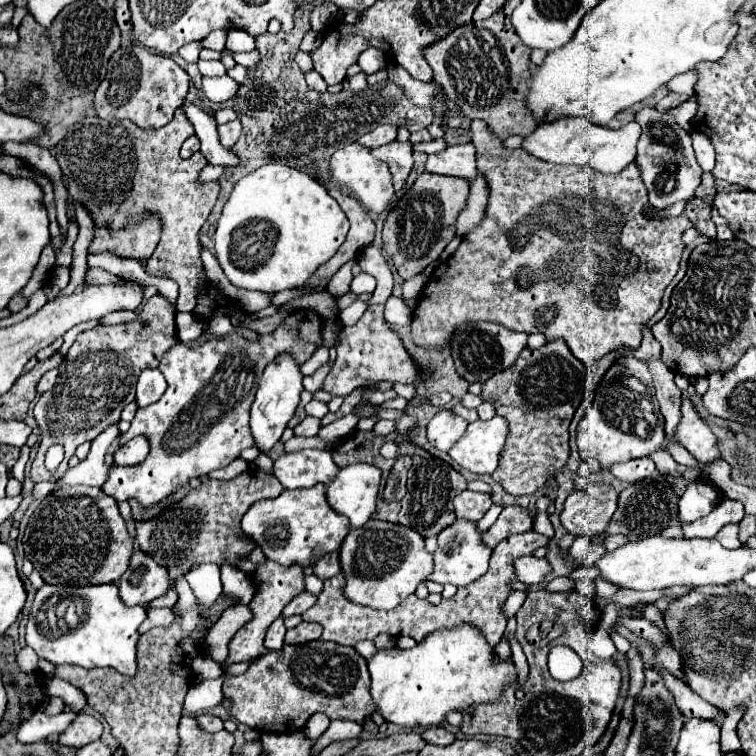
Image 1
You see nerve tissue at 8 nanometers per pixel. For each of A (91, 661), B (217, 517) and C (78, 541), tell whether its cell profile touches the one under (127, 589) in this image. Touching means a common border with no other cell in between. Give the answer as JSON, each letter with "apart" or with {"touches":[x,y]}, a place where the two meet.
{"A":{"touches":[123,602]},"B":{"touches":[157,563]},"C":{"touches":[129,565]}}

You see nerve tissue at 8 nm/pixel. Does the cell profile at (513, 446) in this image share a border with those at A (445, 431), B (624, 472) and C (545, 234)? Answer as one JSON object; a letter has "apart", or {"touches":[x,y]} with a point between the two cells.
{"A":"apart","B":"apart","C":{"touches":[569,349]}}

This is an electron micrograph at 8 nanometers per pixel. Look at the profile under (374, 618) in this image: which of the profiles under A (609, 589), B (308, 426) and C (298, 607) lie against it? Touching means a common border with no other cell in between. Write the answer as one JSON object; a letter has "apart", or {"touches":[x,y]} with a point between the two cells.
{"A":"apart","B":"apart","C":{"touches":[310,607]}}

